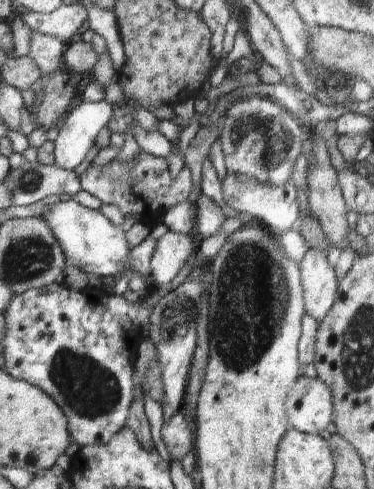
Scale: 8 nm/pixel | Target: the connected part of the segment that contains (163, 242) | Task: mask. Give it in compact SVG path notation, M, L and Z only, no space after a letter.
M167 230L157 241L150 259L152 287L167 285L181 271L193 251L197 250L196 235L183 235Z

